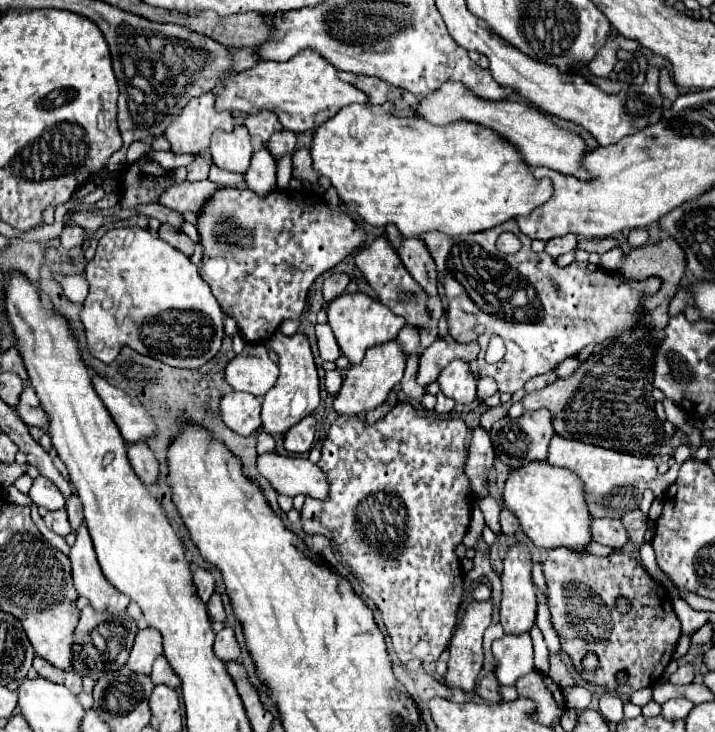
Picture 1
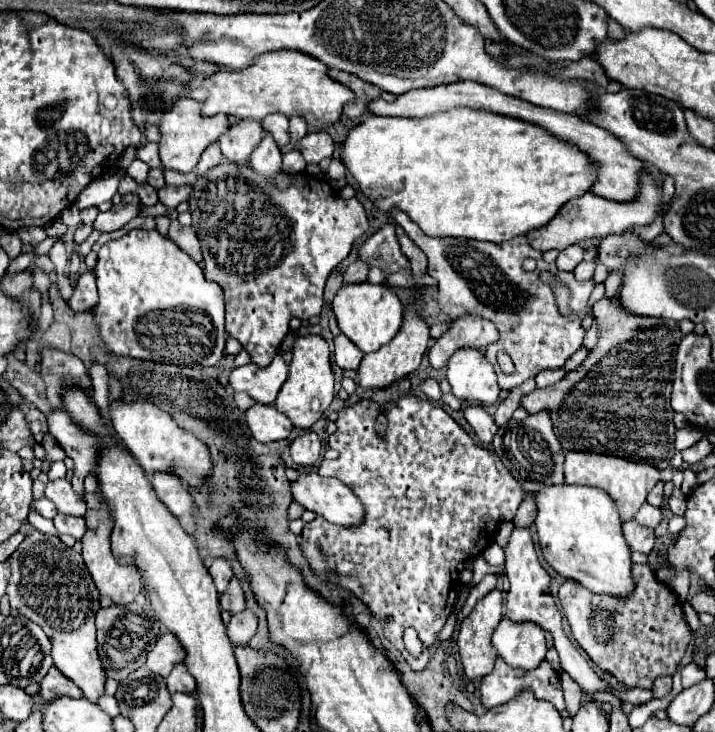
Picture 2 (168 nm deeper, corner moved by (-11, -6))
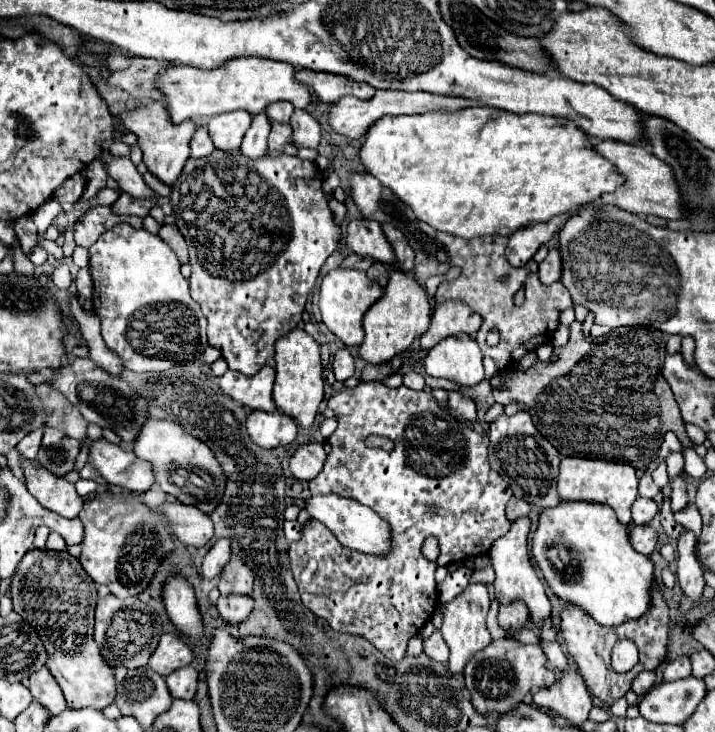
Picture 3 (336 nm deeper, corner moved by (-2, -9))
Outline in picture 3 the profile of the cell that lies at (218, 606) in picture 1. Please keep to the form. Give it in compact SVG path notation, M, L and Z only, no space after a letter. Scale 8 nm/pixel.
M231 559L225 565L225 569L223 569L219 579L221 579L219 593L223 597L229 597L229 595L251 595L251 591L253 591L251 571L239 559Z

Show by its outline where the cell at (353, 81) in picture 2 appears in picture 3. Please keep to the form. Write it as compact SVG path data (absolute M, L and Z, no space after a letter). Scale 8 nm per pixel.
M299 69L295 77L299 77L299 83L309 85L313 89L313 93L323 103L337 103L341 97L355 95L355 91L359 89L359 83L355 83L347 77L333 75L333 73L319 73L319 71L311 71L311 69Z

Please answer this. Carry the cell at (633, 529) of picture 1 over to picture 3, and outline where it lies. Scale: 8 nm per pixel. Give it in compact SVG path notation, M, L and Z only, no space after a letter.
M639 497L639 499L633 503L631 513L633 513L633 523L635 523L635 525L649 525L649 523L657 517L659 507L657 507L657 503L655 503L653 499L643 499L643 497Z

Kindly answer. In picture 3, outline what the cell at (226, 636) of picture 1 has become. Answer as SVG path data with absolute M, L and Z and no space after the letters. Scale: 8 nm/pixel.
M231 595L231 597L221 597L217 603L217 611L219 617L223 621L227 621L229 625L239 625L243 623L249 613L253 609L253 601L251 597L239 597L239 595Z

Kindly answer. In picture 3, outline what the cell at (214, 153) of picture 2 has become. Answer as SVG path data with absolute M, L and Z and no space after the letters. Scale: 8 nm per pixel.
M201 125L197 127L193 139L191 139L191 157L193 159L203 159L203 157L209 157L211 153L215 151L211 139L209 139L209 133L207 133L207 127Z

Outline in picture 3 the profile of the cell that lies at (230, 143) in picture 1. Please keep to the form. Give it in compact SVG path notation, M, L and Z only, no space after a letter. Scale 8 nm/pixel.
M243 111L225 113L219 117L213 117L209 121L209 135L217 149L221 151L239 151L239 145L247 133L247 127L251 125L251 115Z

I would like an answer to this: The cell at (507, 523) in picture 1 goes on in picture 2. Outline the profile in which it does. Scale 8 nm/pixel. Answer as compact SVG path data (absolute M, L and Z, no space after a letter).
M528 494L528 496L522 500L522 504L518 506L518 512L516 512L516 516L514 516L514 526L532 528L534 520L536 520L536 502L534 502L534 496Z

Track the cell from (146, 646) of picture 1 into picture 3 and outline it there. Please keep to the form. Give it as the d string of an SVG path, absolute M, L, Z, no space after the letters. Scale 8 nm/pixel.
M165 633L165 635L161 635L157 649L153 651L153 655L147 663L147 669L167 677L175 669L189 665L193 659L195 659L195 655L177 635Z

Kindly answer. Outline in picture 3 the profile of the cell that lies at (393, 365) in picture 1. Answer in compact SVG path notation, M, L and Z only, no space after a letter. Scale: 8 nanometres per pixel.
M391 271L389 285L385 287L383 297L367 311L363 319L365 341L359 347L359 357L367 365L385 365L393 357L407 353L413 343L427 331L431 319L431 305L425 295L425 289L417 283L415 277Z

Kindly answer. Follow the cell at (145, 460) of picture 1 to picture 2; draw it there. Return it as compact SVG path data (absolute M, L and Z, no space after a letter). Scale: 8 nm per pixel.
M158 472L150 476L152 488L156 490L158 498L164 502L164 506L176 516L184 516L184 514L194 514L194 500L188 494L188 490L184 488L184 484L180 482L180 478L176 478L174 474L168 472Z

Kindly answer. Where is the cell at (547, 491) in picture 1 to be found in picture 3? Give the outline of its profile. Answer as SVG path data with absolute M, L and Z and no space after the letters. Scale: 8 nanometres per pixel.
M561 501L557 507L543 509L537 521L535 537L531 541L531 553L553 593L567 603L579 605L601 625L613 627L629 619L637 619L651 603L649 589L653 581L653 563L647 555L641 555L631 547L627 539L627 527L621 525L615 517L615 511L603 503Z

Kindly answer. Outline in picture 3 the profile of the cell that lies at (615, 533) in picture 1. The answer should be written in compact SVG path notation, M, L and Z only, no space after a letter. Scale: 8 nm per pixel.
M627 525L627 537L633 549L643 555L649 555L657 549L657 531L651 525L645 525L645 527Z

